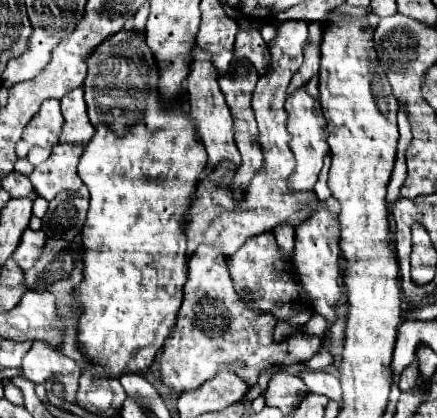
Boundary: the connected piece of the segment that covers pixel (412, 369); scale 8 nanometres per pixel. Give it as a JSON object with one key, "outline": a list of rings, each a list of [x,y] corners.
{"outline":[[[417,359],[399,377],[399,389],[401,391],[411,391],[411,387],[415,387],[415,373],[417,373]]]}

